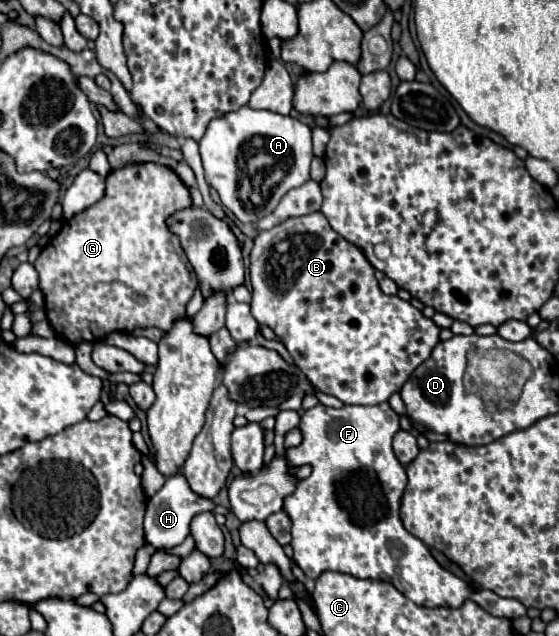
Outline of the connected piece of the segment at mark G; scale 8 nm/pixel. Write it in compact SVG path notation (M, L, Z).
M132 163L106 177L106 195L70 221L62 223L60 233L40 251L34 267L40 275L44 309L48 323L58 339L78 345L82 341L102 341L114 331L132 333L134 329L158 327L170 331L176 319L184 317L186 303L192 299L198 281L178 243L166 227L168 215L190 207L188 187L176 173L160 163Z

